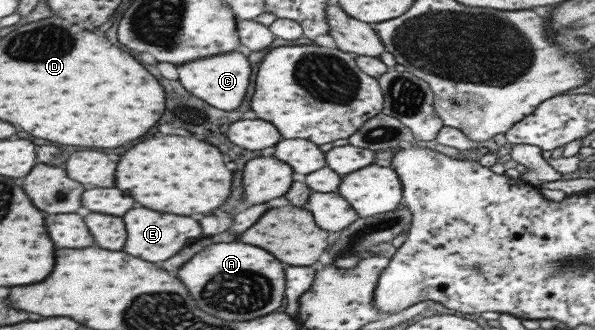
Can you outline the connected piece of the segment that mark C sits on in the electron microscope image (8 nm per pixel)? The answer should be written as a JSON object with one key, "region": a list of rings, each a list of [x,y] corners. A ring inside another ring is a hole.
{"region":[[[232,51],[232,53],[222,53],[222,55],[216,55],[210,57],[210,59],[204,59],[204,61],[194,61],[192,65],[180,65],[178,71],[180,71],[182,85],[190,93],[194,93],[196,97],[204,99],[206,103],[210,103],[218,109],[236,111],[246,99],[254,67],[246,59],[246,55],[242,55],[238,51]]]}

